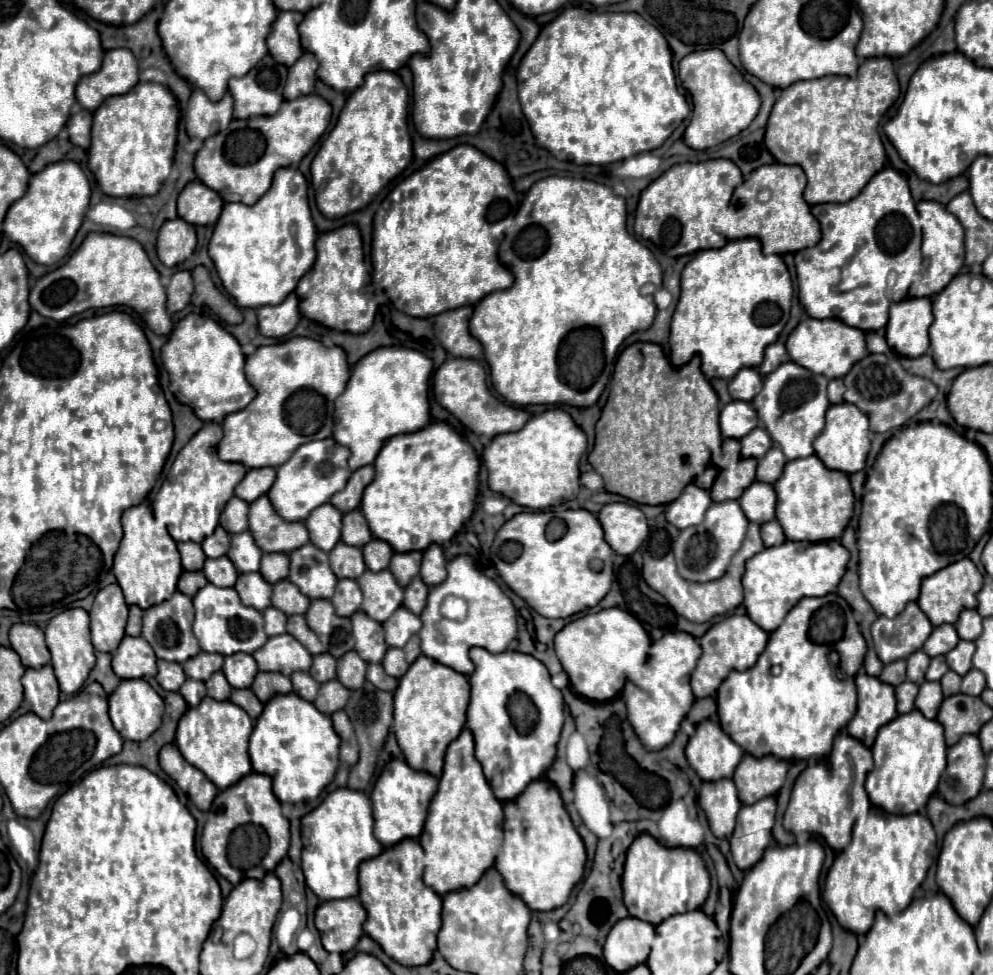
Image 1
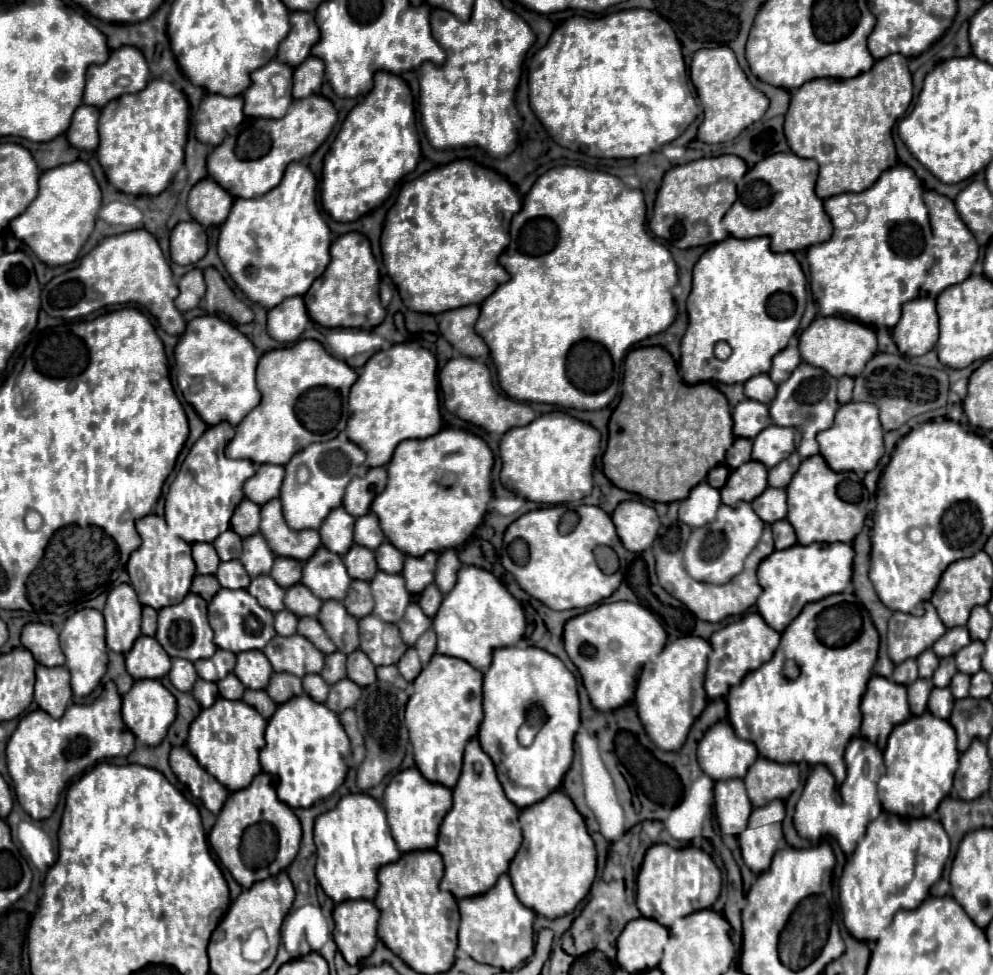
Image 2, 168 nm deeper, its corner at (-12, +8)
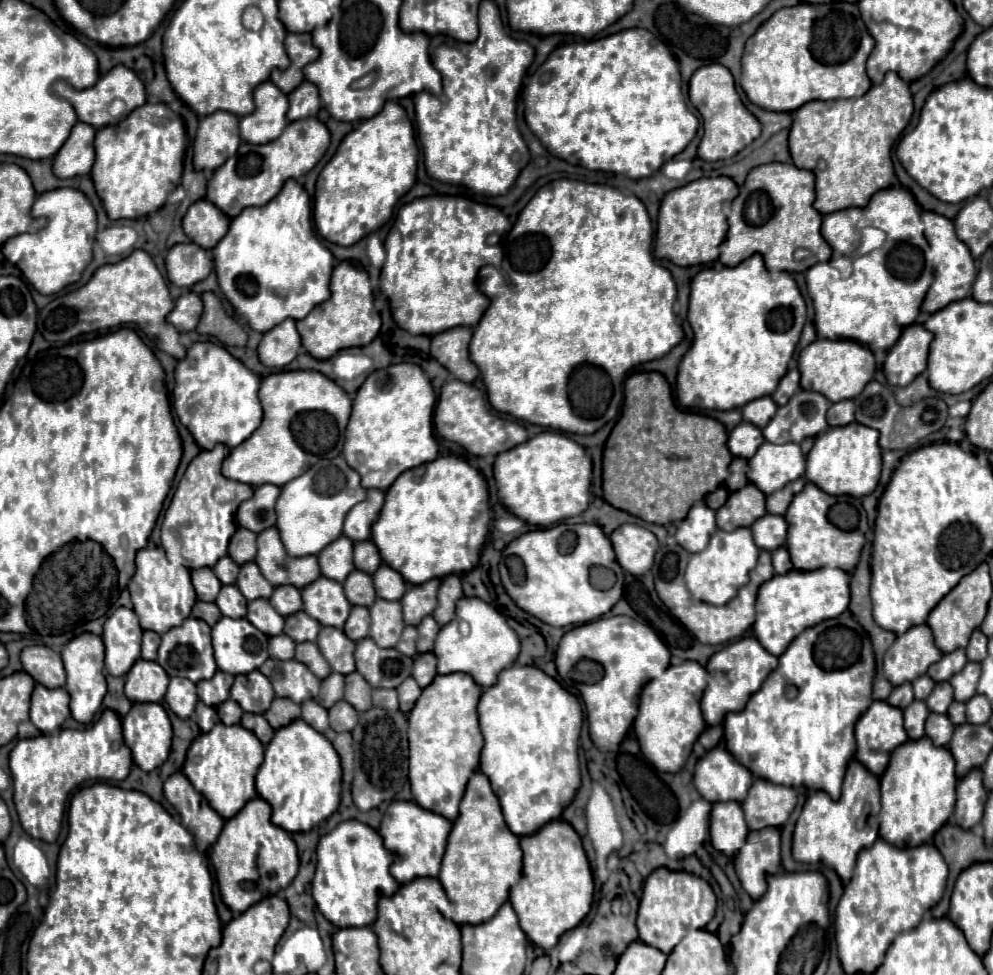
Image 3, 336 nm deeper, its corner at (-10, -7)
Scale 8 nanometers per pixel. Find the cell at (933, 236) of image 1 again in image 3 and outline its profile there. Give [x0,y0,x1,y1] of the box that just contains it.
[915,209,977,323]

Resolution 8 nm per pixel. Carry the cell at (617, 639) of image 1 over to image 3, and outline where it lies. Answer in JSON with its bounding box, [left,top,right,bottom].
[555,615,669,751]

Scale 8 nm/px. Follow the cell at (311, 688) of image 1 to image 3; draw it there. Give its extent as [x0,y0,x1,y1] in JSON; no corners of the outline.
[301,699,329,733]

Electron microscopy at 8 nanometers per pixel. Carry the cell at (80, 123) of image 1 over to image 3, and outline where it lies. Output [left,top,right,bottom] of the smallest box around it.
[53,121,95,179]

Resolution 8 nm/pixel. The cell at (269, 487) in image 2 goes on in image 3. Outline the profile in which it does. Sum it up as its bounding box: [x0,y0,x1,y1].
[237,485,279,533]

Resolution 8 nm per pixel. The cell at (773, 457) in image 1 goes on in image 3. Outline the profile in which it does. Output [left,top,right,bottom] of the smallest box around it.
[767,479,805,515]

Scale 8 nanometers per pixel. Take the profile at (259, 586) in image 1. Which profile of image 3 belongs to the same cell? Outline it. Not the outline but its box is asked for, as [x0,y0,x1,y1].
[247,599,283,637]

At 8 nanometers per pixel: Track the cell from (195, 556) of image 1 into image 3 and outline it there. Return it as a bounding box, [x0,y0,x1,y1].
[191,567,221,601]

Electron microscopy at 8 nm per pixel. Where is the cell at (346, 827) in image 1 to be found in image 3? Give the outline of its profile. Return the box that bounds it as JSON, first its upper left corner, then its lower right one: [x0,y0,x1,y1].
[313,819,399,927]

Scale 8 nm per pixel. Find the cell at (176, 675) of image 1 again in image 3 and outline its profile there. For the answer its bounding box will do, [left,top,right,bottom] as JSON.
[165,677,197,719]

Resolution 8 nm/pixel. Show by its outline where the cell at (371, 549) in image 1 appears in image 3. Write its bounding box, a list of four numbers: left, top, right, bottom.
[373,563,407,601]

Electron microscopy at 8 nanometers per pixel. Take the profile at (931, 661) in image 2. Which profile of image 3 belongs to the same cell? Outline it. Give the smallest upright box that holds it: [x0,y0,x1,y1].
[913,675,935,699]

